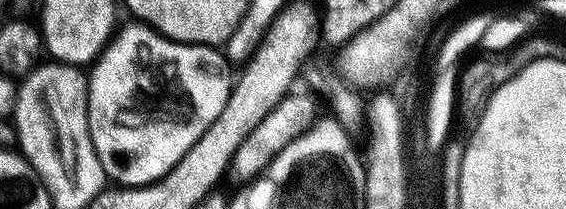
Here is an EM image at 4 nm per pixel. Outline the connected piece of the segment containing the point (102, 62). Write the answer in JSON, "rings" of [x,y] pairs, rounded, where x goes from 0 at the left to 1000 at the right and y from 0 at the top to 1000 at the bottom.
{"rings":[[[258,120],[237,124],[224,129],[219,148],[216,134],[198,182],[196,201],[182,230],[175,278],[159,325],[154,383],[154,574],[157,579],[157,636],[164,675],[164,713],[171,713],[171,751],[186,809],[191,861],[203,871],[205,856],[210,871],[205,880],[217,895],[258,895],[260,880],[274,876],[279,856],[299,833],[316,785],[320,751],[327,751],[327,732],[334,732],[334,713],[341,713],[341,694],[362,636],[362,617],[369,617],[369,598],[376,598],[376,579],[383,579],[390,522],[398,522],[398,483],[412,411],[412,340],[408,359],[406,330],[410,335],[410,325],[405,316],[401,268],[392,239],[382,234],[378,220],[355,206],[314,206],[292,182]]]}

